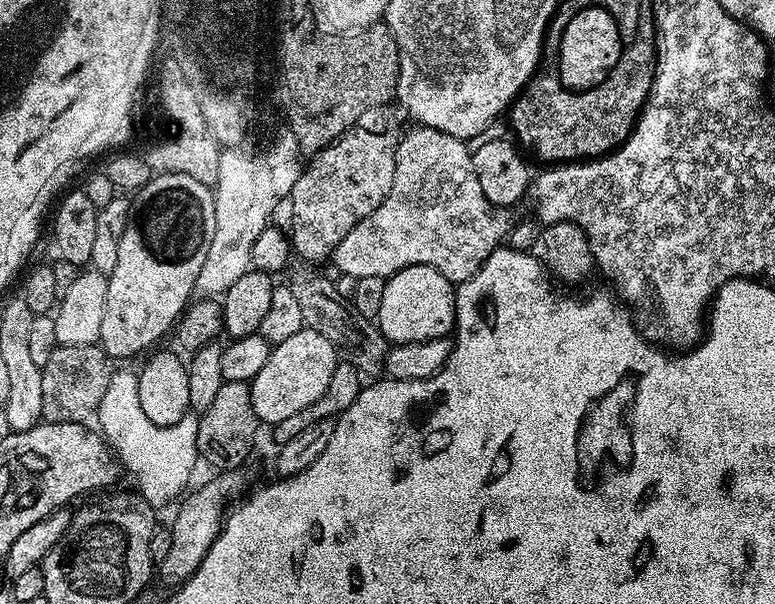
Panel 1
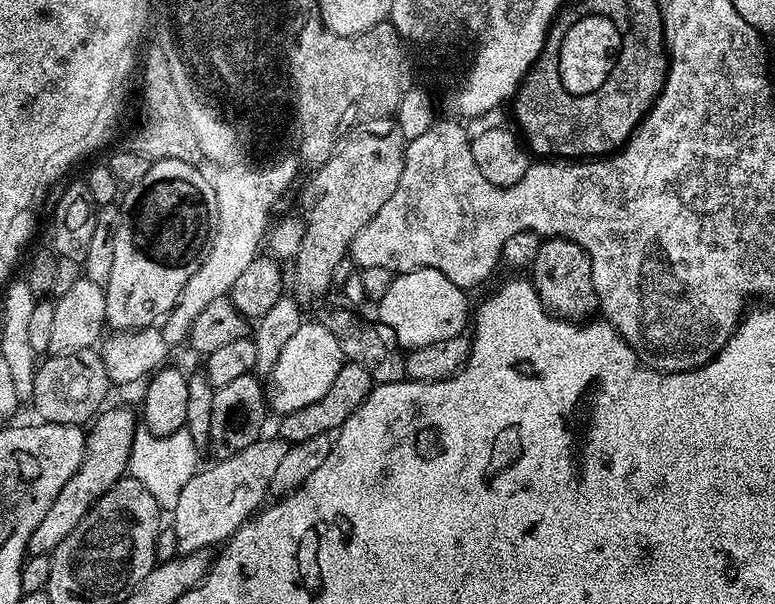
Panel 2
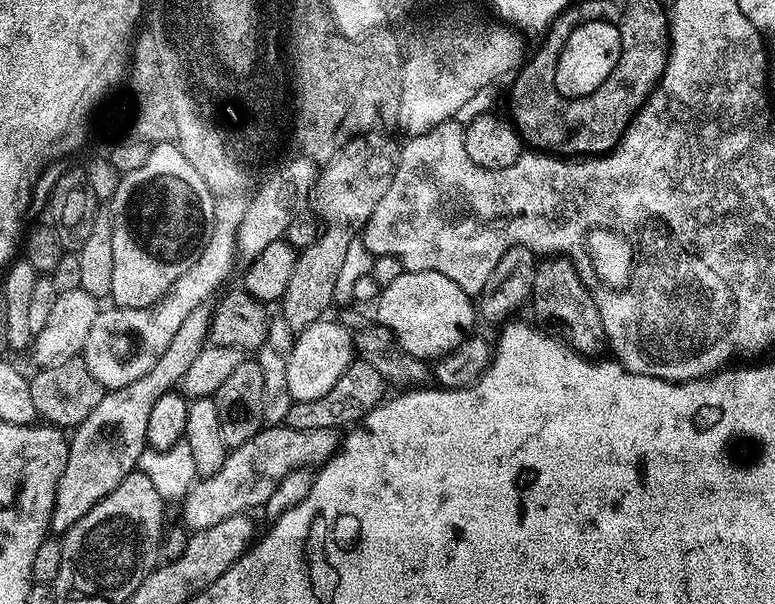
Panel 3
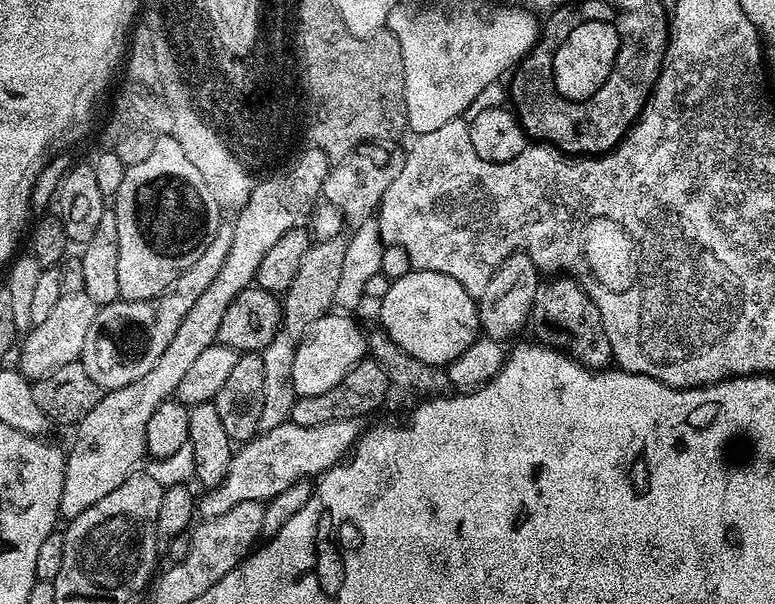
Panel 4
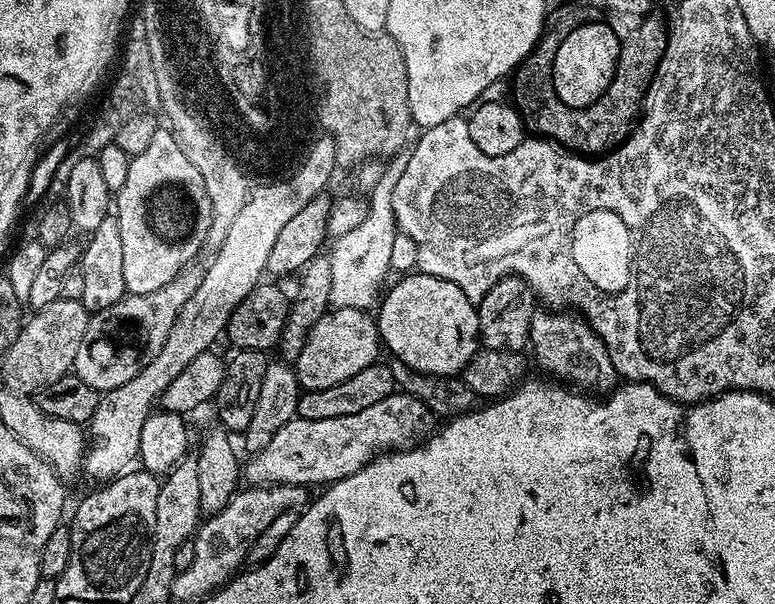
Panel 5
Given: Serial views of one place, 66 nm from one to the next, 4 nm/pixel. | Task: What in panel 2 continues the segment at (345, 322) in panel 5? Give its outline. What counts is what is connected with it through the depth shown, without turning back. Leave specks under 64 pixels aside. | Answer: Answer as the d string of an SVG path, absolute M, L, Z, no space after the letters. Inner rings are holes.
M319 322L301 323L300 329L294 333L290 342L286 342L282 354L278 354L278 362L274 362L270 379L270 408L273 413L283 414L302 410L302 406L310 406L310 402L318 402L326 390L338 378L338 370L345 364L344 351L338 346L338 338L326 330Z

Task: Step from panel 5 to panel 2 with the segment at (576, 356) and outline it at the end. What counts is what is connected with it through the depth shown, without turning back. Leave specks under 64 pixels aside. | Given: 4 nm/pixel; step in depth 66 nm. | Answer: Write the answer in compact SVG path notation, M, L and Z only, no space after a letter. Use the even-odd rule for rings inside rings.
M549 236L541 239L530 265L530 279L536 288L542 306L549 314L562 320L584 322L598 312L596 291L590 270L590 258L578 242L565 236Z

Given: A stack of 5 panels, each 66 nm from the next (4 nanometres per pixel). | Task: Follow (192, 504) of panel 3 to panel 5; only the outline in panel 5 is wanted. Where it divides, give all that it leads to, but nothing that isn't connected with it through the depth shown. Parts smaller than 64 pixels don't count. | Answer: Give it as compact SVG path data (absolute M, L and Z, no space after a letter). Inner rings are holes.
M393 390L382 402L374 402L358 414L346 418L294 419L286 422L261 452L249 455L242 476L249 485L327 485L354 474L369 464L382 450L407 450L419 445L433 431L434 413L428 405L408 392Z

